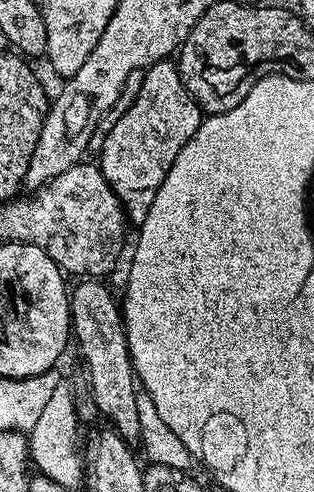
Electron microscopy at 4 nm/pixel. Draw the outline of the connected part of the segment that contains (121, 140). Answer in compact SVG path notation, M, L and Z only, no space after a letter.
M175 61L155 62L144 71L142 88L138 96L132 101L128 111L110 127L98 152L100 171L104 173L110 188L124 205L125 219L131 225L133 222L133 227L138 228L146 220L146 212L150 212L150 204L154 204L154 196L158 196L162 180L166 180L178 152L182 152L182 148L194 136L194 132L198 132L201 121L201 108L192 99L192 93L182 84L180 67Z

